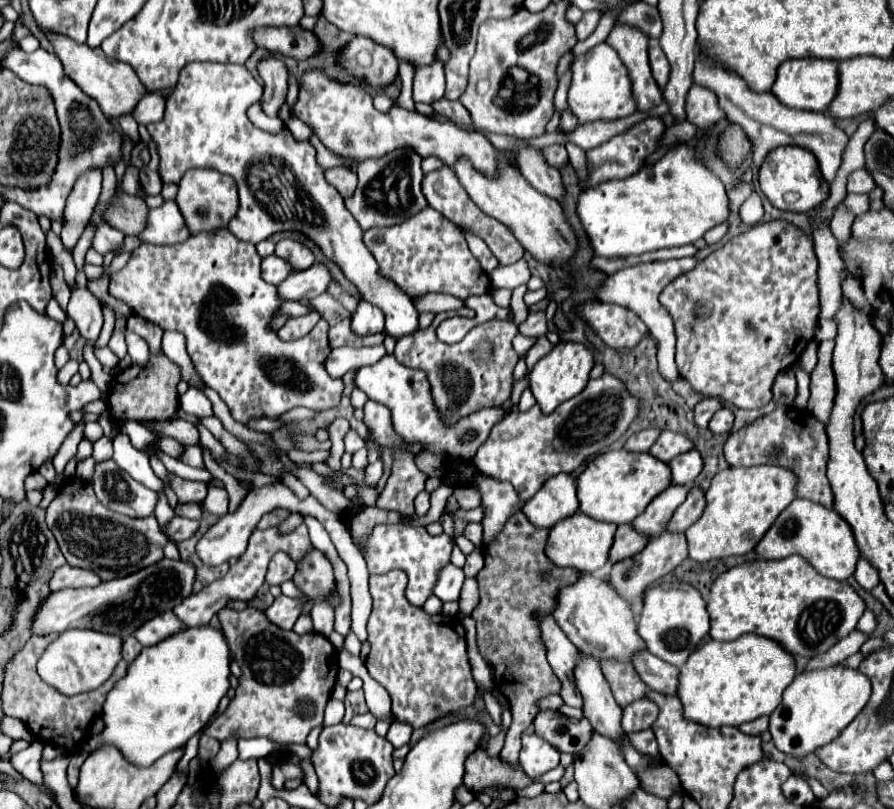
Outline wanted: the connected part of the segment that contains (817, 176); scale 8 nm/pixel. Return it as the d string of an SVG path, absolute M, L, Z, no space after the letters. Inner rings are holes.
M780 146L774 148L762 162L758 170L758 182L760 190L766 194L772 206L780 210L790 210L790 212L810 212L828 196L828 184L824 182L816 158L812 152L800 148L800 146Z

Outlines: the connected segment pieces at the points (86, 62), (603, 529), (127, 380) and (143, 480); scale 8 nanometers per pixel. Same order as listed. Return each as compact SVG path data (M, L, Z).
M44 32L44 34L54 44L54 52L62 60L66 76L70 76L82 88L82 92L92 96L108 118L122 118L122 116L134 114L138 102L146 94L146 88L144 84L140 84L140 78L136 76L136 72L132 72L132 66L112 60L110 56L104 56L102 48L94 50L94 48L88 48L86 44L76 44L74 40L52 32Z
M576 512L574 516L560 520L556 526L552 526L546 544L546 556L556 566L570 566L580 572L594 572L596 568L602 568L606 564L614 532L616 532L616 524L598 522L582 512Z
M150 352L150 358L146 364L132 364L124 372L116 374L110 382L110 394L108 394L108 412L110 418L118 424L122 422L158 422L168 416L172 416L178 410L178 382L182 380L180 366L172 362L162 352Z
M120 432L116 438L114 438L114 456L112 460L122 468L126 470L134 480L138 480L140 484L144 484L146 488L154 490L154 492L164 492L164 482L154 474L154 470L150 468L150 462L148 462L148 456L142 454L140 450L136 450L130 442L130 438Z

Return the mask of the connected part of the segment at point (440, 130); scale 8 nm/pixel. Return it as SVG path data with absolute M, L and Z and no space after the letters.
M306 72L302 76L300 98L294 106L294 112L314 128L314 134L326 148L334 150L336 154L356 158L358 162L364 158L384 156L402 146L412 146L420 156L438 156L446 166L454 166L456 160L468 158L470 164L480 170L480 174L490 178L496 178L496 172L500 170L498 162L502 158L518 168L516 156L512 152L498 150L480 132L466 132L452 122L428 120L418 112L408 112L396 106L382 114L372 106L372 96L366 90L356 84L332 82L322 72Z

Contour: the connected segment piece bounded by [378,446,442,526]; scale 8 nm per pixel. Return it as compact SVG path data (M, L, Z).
M392 448L394 450L394 464L392 464L392 474L378 498L380 508L388 510L398 510L406 516L412 516L414 520L410 526L426 526L442 516L440 512L428 512L426 516L416 516L414 514L414 498L424 490L426 474L416 466L414 456L406 450Z

